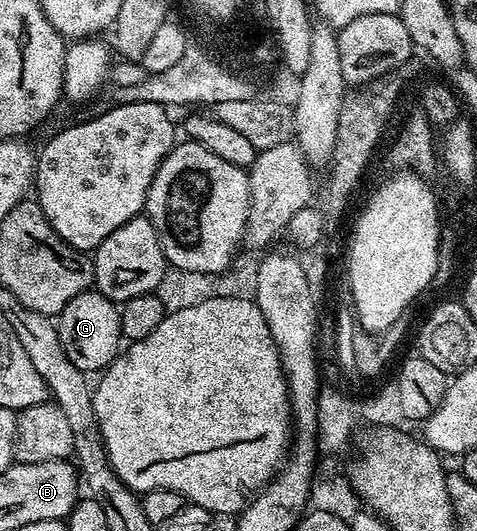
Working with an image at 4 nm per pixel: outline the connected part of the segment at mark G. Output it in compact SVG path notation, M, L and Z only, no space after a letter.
M95 288L83 290L78 296L74 296L74 300L70 300L70 304L66 304L66 308L58 316L58 325L62 348L66 348L66 356L74 360L74 368L85 372L100 372L121 353L122 335L117 303L102 296Z

